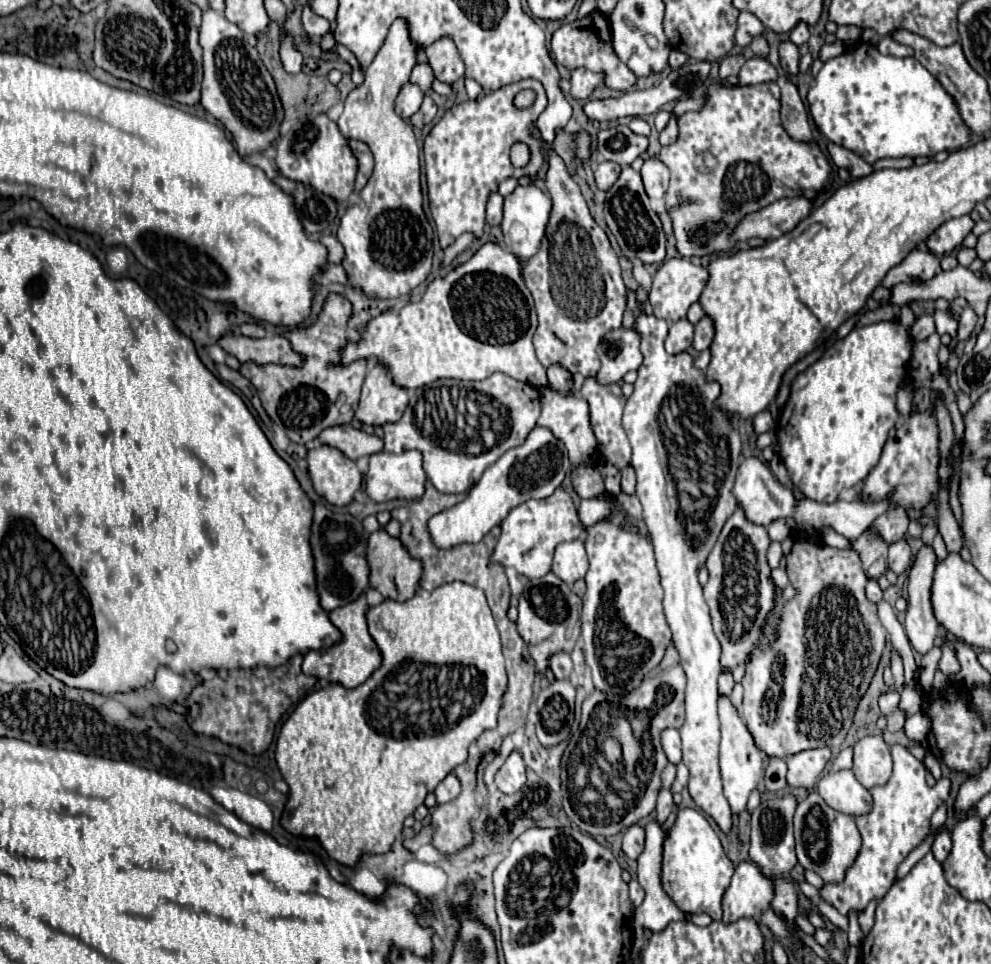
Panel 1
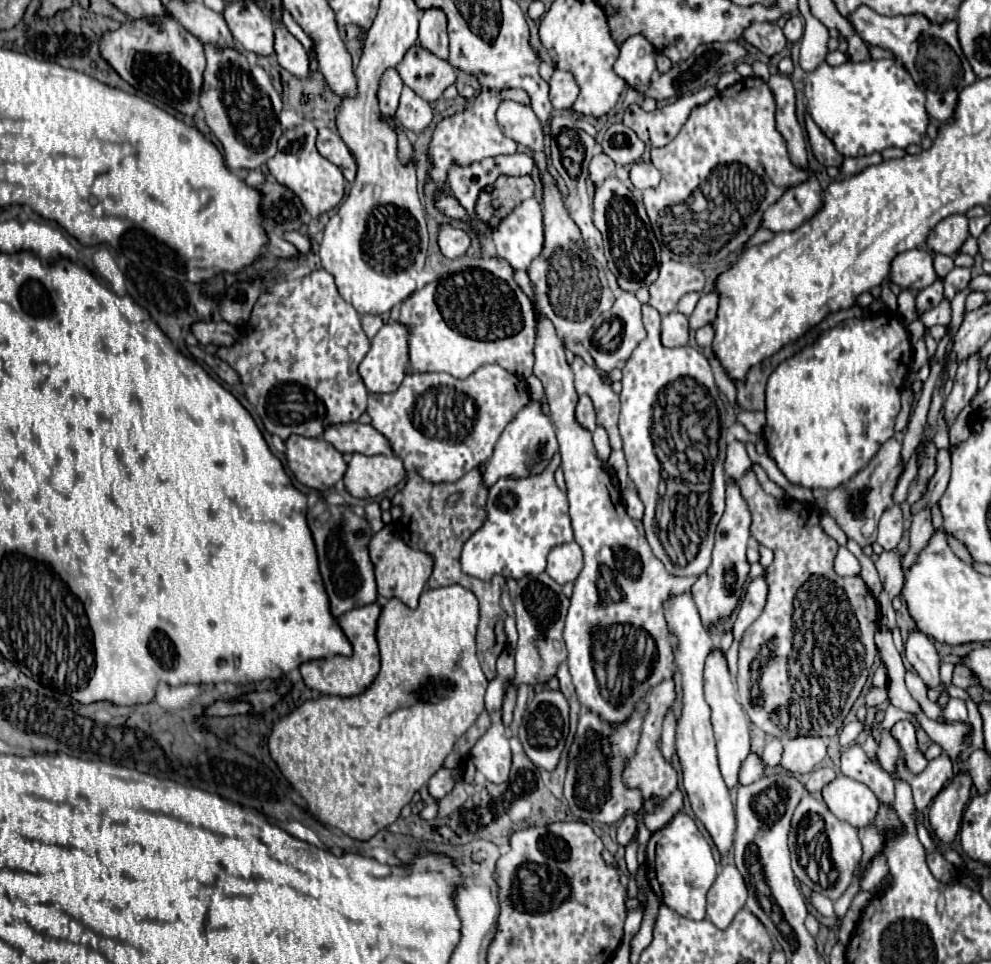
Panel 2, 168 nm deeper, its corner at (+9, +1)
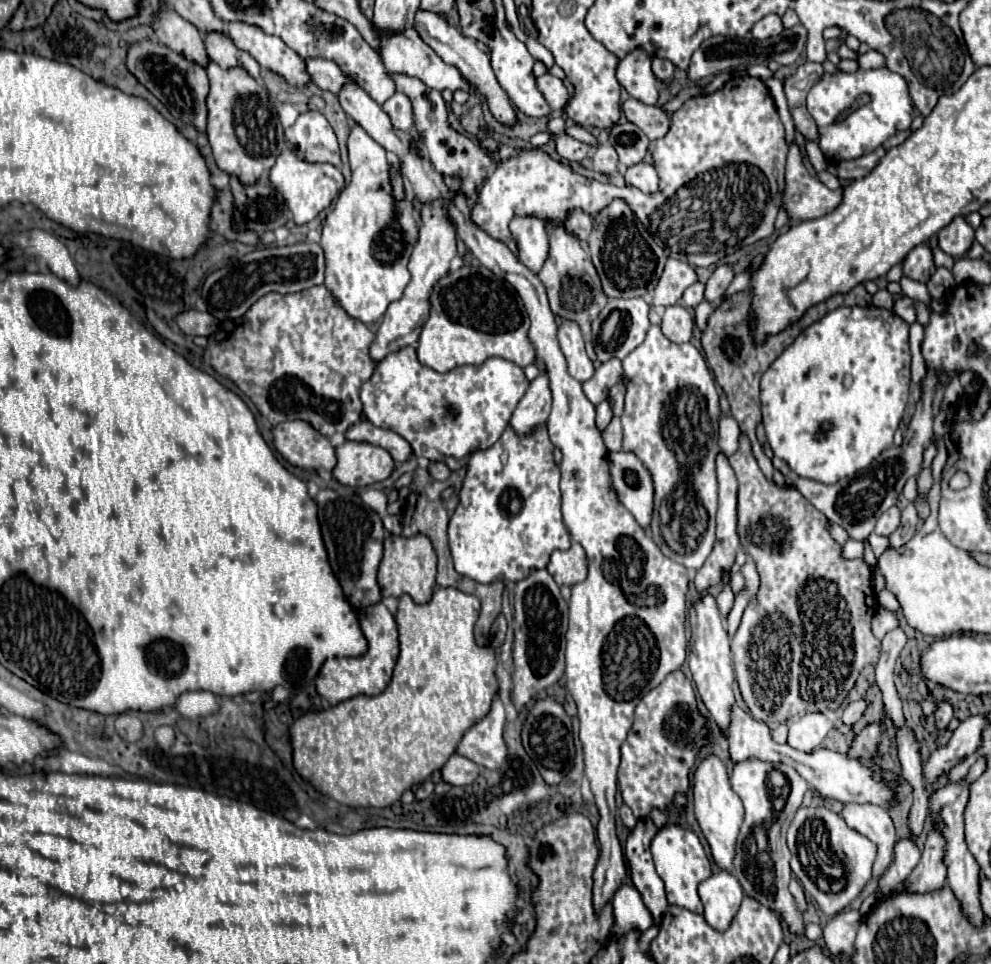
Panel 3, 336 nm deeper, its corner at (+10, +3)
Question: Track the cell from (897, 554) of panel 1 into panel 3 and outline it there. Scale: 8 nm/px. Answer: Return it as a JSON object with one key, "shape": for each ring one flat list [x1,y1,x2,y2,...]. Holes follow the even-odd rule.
{"shape":[[890,507,876,523,876,535,882,535,882,537,890,537,900,525,900,511,898,507]]}

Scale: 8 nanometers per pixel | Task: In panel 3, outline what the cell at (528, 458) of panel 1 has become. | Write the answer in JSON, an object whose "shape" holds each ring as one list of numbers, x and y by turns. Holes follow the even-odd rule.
{"shape":[[540,373,540,377,536,377,530,383,526,395,520,399,518,407,514,409,510,417,510,427,520,437,534,433,536,427,548,423,550,405,552,405,552,395,548,389,548,379,544,377,544,373]]}

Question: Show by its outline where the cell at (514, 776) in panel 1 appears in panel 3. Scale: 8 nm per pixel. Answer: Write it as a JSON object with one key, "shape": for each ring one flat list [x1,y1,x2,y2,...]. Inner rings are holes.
{"shape":[[496,693,490,711,464,733,456,753,460,753,462,757,474,761,484,769,492,771,498,769,508,753,508,747,502,737,504,725,506,725,506,711,500,693]]}

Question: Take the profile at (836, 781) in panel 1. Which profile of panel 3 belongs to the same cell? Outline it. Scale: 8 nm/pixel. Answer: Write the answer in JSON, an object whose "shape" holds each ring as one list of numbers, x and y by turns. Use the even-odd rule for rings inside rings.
{"shape":[[844,803,840,815,848,827,876,843,878,855,872,867,872,879,878,879,886,871,888,861,892,861,892,847,896,843,896,831,888,811,872,803]]}

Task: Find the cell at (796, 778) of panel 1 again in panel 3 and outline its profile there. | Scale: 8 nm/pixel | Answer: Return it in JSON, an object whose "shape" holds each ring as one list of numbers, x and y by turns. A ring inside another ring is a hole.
{"shape":[[806,713,804,717,788,721,788,729,788,745,792,749,812,753,826,739,832,723,820,713]]}

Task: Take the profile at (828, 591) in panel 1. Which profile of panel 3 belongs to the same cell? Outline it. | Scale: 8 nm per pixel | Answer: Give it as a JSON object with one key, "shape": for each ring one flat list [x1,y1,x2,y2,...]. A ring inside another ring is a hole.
{"shape":[[742,435,740,437,740,449,730,457,730,465,738,477,738,483,740,483,740,489,738,489,738,529,740,529,740,541,742,541,742,547,750,553,750,557,756,561,756,567,758,567,758,573,760,573,760,589,758,589,758,595,754,601,748,603,748,609,744,611,744,617,742,617,742,623,732,639,732,655,734,655,734,667,736,667,736,679,738,679,738,685,740,685,740,691,742,691,742,697,752,713,752,717,756,717,758,721,766,721,766,723,784,723,786,719,790,717,800,717,804,713,824,713,828,709,838,709,842,705,842,701,848,697,850,689,854,687,860,671,866,667,866,665,876,665,878,661,878,655,880,655,880,639,876,639,870,631,870,621,874,617,874,591,870,587,870,577,872,577,872,571,870,567,864,563,864,559,852,559,852,561,846,561,842,559,840,555,840,545,830,537,828,533,828,519,824,517,824,513,820,513,818,509,814,509,814,505,794,487,778,487,776,483,768,481,760,467,756,465,756,459,752,457,752,449,748,445,748,439],[834,589,836,593,846,601,846,603,834,603],[800,637,804,637,804,659,800,663]]}

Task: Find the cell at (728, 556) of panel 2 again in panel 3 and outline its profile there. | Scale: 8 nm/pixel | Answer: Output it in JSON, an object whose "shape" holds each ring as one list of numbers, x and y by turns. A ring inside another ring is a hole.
{"shape":[[720,453,716,459,716,473,718,473,718,483,720,483,720,501,718,501,718,515,716,515,716,543,714,549,704,563,704,567,696,573,694,577,694,587,696,593,706,593,710,587,720,585,724,581,724,573,728,573,734,565,736,559,736,549,740,547,740,535,738,535,738,481,736,475,728,463,728,459]]}

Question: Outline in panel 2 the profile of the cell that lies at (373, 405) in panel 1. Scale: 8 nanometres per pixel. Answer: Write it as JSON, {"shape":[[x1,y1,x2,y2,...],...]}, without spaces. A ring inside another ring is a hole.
{"shape":[[391,319,371,339,371,349,365,355,365,359,361,361,359,373,361,373,369,393,391,393,403,381,403,377,407,373,407,363,409,363,409,327]]}

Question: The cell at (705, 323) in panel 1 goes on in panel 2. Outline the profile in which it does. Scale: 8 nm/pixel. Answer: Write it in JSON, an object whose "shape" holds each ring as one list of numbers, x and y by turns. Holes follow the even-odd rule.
{"shape":[[709,291,709,293,703,293,693,315,689,317,689,327,691,329,699,329,703,327,705,323,713,321,715,315,717,315,717,307,719,307,719,295,717,291]]}

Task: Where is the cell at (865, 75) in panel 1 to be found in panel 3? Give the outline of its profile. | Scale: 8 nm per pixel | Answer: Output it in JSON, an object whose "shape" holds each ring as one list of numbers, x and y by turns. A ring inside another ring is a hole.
{"shape":[[858,67,854,73,824,73,808,93,808,113,818,123,820,149,826,159,842,161,874,151,898,131,896,125,910,125,914,101,902,75,892,73,888,67],[860,95,868,95,868,103,858,103]]}

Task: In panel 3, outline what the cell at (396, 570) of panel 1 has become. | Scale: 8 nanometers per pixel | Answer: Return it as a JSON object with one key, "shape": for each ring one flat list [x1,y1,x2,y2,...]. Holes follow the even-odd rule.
{"shape":[[386,535,384,559,378,571,378,585,382,589,382,597,400,597,406,593,416,603,428,603,432,595,434,579,436,579,436,553,428,537,414,535,408,539,400,535]]}

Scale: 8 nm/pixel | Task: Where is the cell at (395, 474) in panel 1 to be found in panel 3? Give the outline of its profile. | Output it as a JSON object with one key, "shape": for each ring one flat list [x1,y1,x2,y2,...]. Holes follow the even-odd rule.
{"shape":[[346,441,336,447,338,463,332,475,350,487,366,487,378,481,384,481,394,471,394,459,382,447,374,447,368,443]]}

